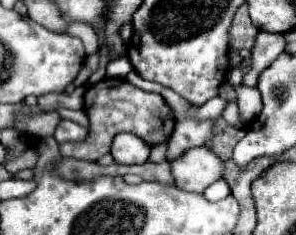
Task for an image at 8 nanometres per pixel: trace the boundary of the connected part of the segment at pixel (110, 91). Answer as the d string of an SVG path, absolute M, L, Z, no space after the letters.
M105 77L103 81L91 85L87 89L85 97L83 97L83 109L85 109L85 113L89 117L89 123L91 123L89 137L83 143L87 147L97 147L97 155L93 157L95 161L101 157L101 149L103 149L103 155L109 153L113 137L121 131L135 133L137 137L141 137L145 143L149 143L153 147L153 145L169 141L169 137L173 133L173 127L175 127L173 111L161 95L141 91L125 79Z

